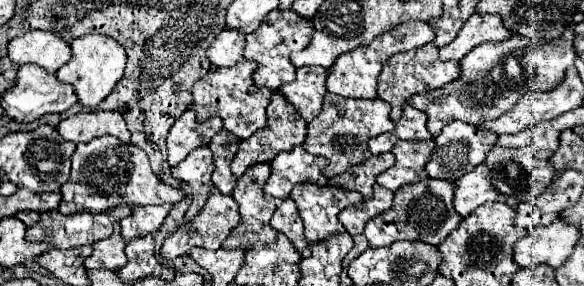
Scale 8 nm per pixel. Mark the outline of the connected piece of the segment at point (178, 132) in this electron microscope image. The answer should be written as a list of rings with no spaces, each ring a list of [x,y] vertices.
[[[188,108],[168,132],[168,164],[176,166],[182,162],[196,146],[208,144],[212,136],[222,128],[222,118],[214,116],[206,122],[196,122],[194,110]]]

